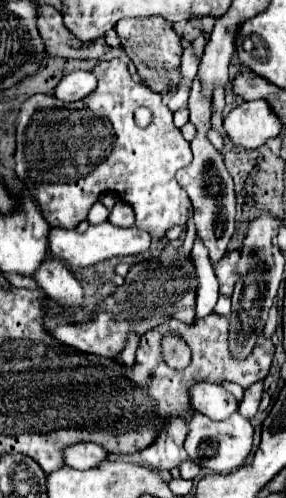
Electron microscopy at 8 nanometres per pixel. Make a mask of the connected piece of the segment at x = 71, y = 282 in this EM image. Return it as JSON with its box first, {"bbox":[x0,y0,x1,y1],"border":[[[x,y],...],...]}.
{"bbox":[32,258,84,306],"border":[[[46,258],[40,266],[38,272],[32,276],[36,284],[58,304],[66,306],[78,306],[84,300],[84,292],[74,278],[74,274],[56,258]]]}

